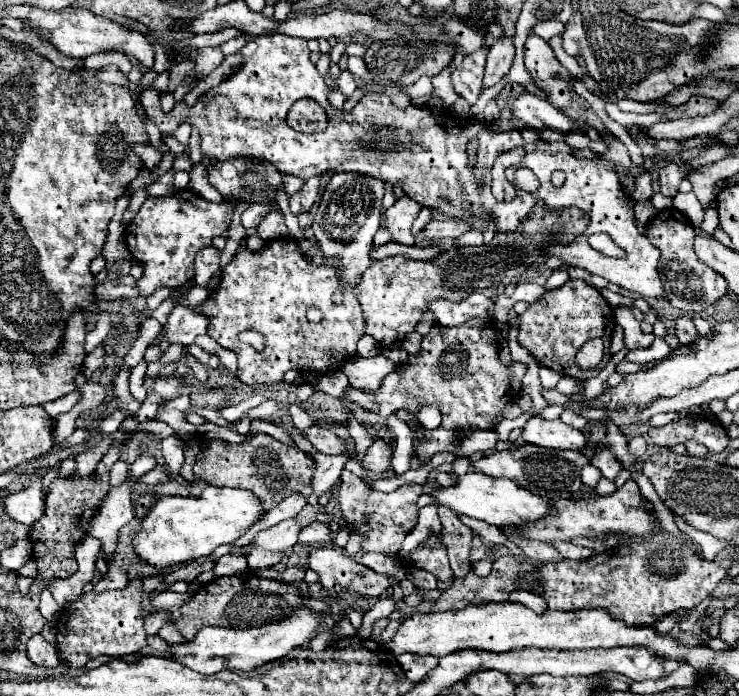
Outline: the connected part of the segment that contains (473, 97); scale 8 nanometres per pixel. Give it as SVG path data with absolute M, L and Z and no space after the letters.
M484 42L484 48L472 54L466 54L462 64L452 70L452 86L456 94L465 96L471 106L476 103L482 92L482 74L484 74L486 54L488 54L488 44Z

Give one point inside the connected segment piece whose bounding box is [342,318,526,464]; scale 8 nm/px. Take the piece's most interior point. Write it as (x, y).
(458, 369)

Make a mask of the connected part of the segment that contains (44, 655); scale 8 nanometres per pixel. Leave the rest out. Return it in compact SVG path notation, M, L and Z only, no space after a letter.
M42 634L32 636L26 646L28 646L28 658L30 658L34 664L46 666L46 668L56 668L56 666L60 664L56 648L54 648L52 644L48 644L48 642L42 638Z

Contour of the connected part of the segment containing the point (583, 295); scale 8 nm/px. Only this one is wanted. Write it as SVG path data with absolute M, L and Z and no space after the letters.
M568 280L562 288L546 292L536 304L532 304L524 314L520 314L518 320L520 320L518 344L526 348L542 366L556 370L562 376L588 378L588 374L578 368L574 356L582 348L582 344L592 338L602 338L604 342L606 356L602 364L606 364L610 358L608 348L610 348L612 332L616 328L616 320L612 318L612 310L608 302L600 296L596 288L592 288L584 280Z

